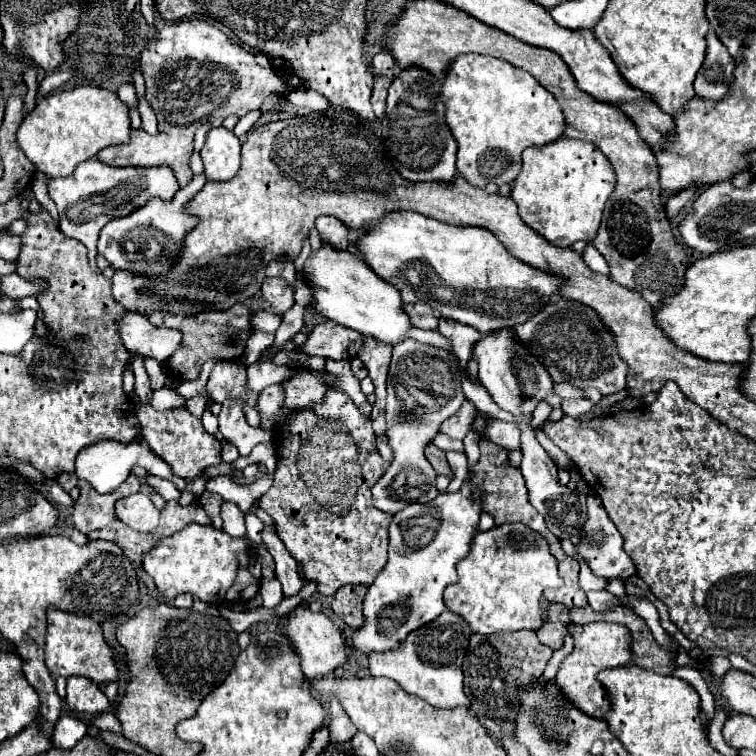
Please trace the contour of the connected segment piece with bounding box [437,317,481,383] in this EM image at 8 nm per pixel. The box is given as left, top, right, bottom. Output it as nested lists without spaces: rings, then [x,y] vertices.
[[[445,317],[439,319],[437,331],[439,331],[443,337],[449,339],[449,343],[451,343],[451,347],[453,347],[453,353],[457,355],[457,359],[459,359],[465,375],[467,375],[467,379],[473,381],[473,383],[479,383],[477,379],[473,379],[473,377],[467,373],[467,363],[469,363],[471,357],[473,357],[473,347],[475,347],[475,343],[481,341],[481,333],[475,331],[473,327],[469,327],[469,325],[455,323],[453,319],[445,319]]]

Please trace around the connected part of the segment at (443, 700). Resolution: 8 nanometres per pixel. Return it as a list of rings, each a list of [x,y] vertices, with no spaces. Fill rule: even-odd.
[[[451,615],[451,625],[443,623],[433,627],[433,623],[413,631],[405,643],[401,643],[399,649],[395,651],[387,651],[387,653],[371,653],[369,655],[369,671],[375,677],[389,677],[395,683],[401,685],[403,691],[421,697],[423,701],[427,701],[431,707],[435,709],[455,709],[455,707],[469,707],[469,699],[463,693],[463,671],[461,671],[461,661],[469,643],[469,635],[471,629],[467,627],[467,623],[463,623],[457,615]]]

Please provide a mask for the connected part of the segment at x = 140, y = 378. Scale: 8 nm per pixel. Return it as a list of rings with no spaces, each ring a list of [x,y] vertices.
[[[135,359],[133,361],[133,375],[135,375],[135,395],[139,397],[139,401],[149,403],[151,401],[151,385],[149,385],[149,375],[143,367],[143,359]]]

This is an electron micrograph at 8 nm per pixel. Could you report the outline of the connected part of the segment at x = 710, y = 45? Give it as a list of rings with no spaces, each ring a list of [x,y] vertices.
[[[713,31],[705,35],[705,41],[707,55],[695,77],[695,93],[709,99],[721,99],[733,81],[735,59],[729,55],[727,47],[723,47]]]

